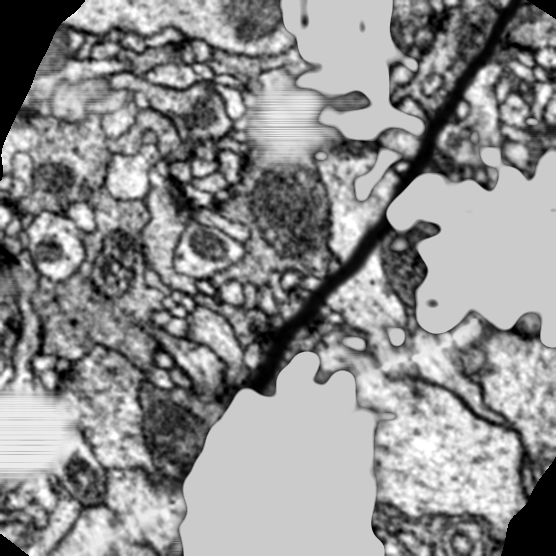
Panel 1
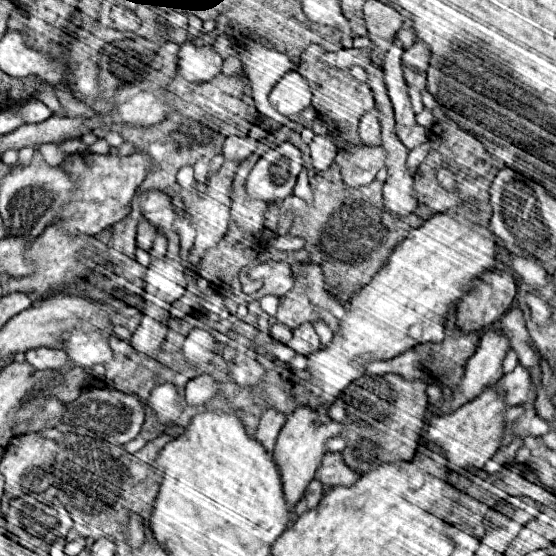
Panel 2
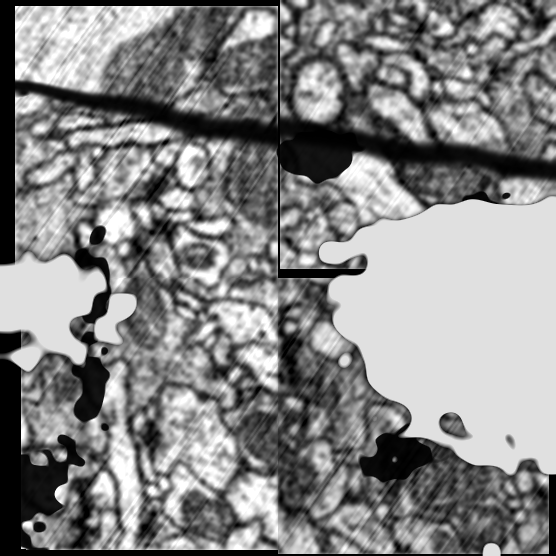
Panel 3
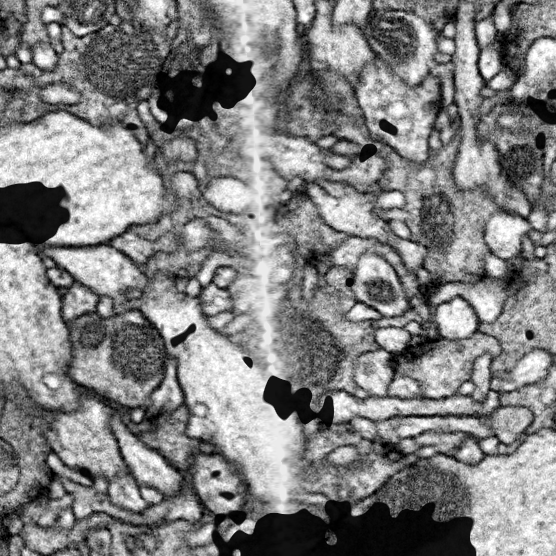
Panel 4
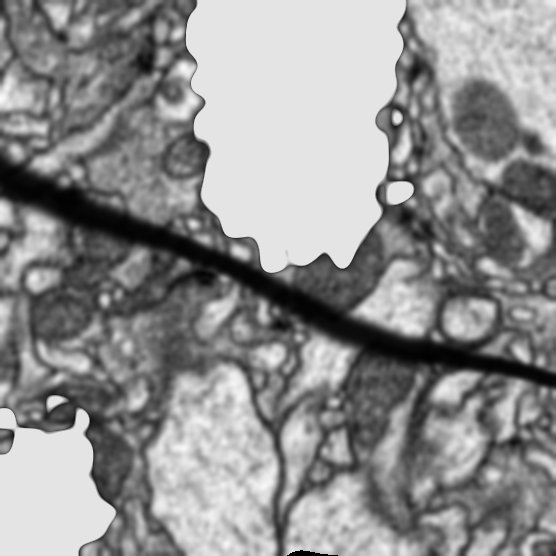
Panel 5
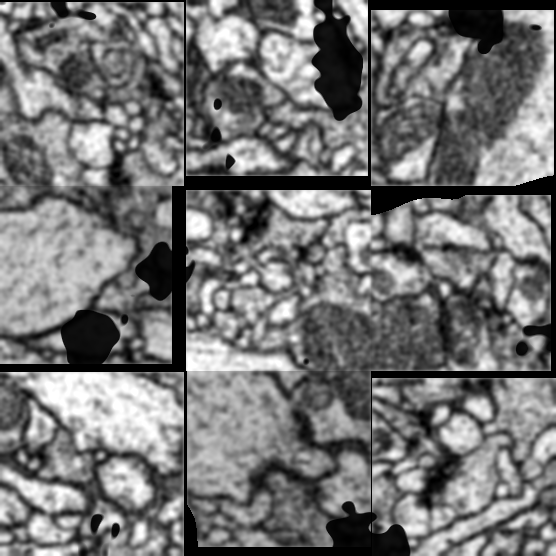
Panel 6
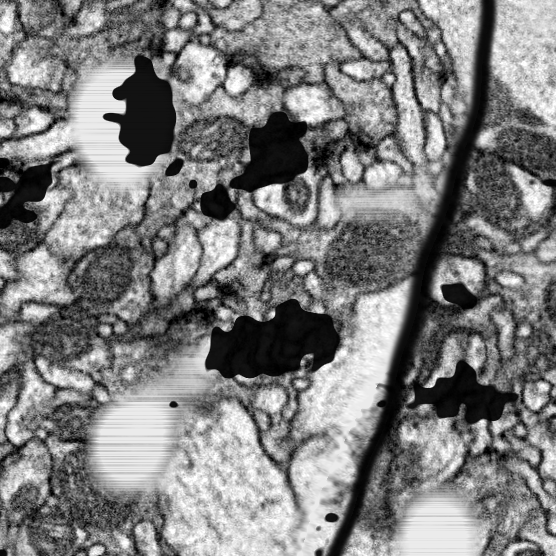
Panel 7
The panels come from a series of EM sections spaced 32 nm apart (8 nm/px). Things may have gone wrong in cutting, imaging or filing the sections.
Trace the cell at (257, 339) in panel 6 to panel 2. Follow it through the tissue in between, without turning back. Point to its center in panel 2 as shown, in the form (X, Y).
(327, 317)

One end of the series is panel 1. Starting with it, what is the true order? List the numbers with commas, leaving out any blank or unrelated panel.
1, 5, 7, 3, 6, 4, 2

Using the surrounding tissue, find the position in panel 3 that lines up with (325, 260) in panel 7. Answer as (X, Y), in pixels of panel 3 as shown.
(270, 229)

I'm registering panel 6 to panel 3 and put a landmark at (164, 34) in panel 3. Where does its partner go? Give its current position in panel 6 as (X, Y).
(494, 119)

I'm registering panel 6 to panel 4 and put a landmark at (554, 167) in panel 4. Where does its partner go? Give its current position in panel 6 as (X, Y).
(107, 63)

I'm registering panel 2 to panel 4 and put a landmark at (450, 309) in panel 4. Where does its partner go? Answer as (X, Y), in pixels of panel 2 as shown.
(282, 101)

